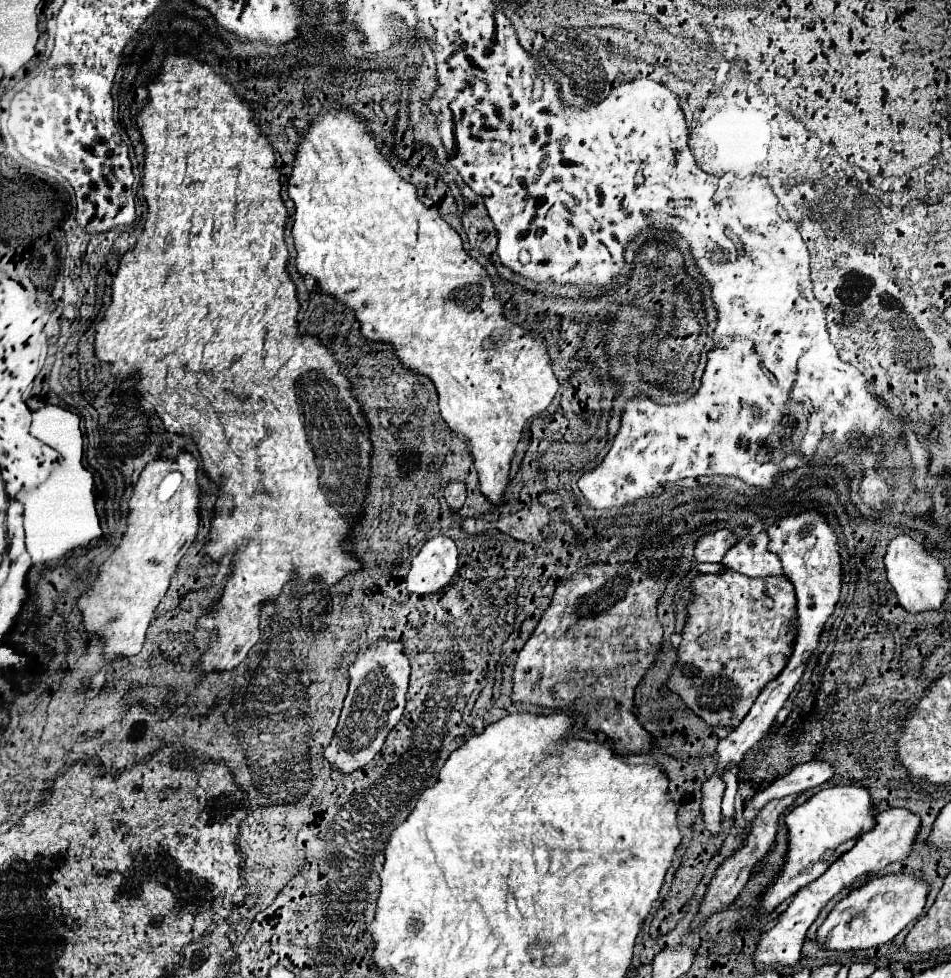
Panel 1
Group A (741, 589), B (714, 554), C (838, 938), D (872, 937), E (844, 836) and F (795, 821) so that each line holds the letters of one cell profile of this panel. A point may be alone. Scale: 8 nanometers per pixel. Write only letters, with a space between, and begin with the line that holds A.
A
B
C D
E F

